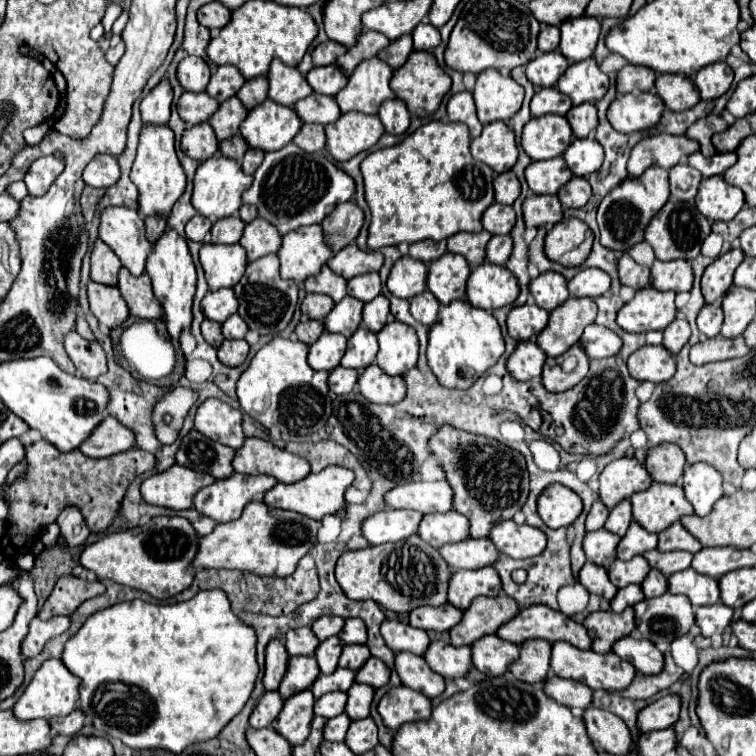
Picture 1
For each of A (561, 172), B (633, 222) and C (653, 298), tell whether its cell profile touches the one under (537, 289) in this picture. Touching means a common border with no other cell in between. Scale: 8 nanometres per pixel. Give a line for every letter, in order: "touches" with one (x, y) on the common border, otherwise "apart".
A: apart
B: apart
C: apart

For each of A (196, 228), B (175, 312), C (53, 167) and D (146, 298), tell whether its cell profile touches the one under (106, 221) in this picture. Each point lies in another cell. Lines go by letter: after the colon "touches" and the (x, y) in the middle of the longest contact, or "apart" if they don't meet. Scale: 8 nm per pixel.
A: apart
B: touches (147, 257)
C: apart
D: touches (131, 272)

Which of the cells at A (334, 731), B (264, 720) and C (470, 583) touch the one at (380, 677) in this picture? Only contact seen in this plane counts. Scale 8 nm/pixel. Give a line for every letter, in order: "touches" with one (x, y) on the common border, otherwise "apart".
A: apart
B: apart
C: apart

